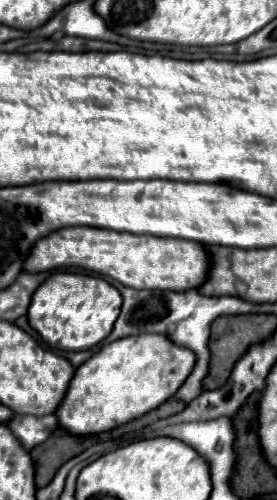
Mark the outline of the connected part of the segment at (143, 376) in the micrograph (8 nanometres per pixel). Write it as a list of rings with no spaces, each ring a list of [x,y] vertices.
[[[162,334],[126,336],[106,344],[74,374],[56,416],[72,434],[100,434],[122,426],[172,398],[196,364],[190,348],[174,344]]]

